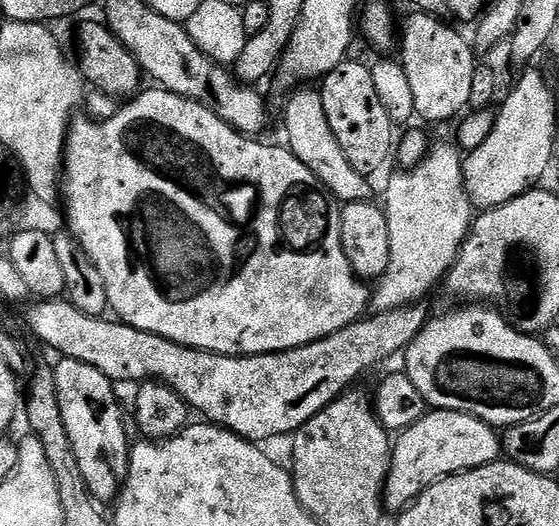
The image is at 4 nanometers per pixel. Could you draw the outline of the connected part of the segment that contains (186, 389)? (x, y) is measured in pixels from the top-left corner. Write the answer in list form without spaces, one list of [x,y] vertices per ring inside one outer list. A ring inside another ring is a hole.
[[[41,299],[29,309],[29,329],[38,337],[41,341],[46,341],[53,349],[58,349],[61,352],[60,356],[62,358],[70,357],[76,361],[82,361],[87,363],[91,367],[95,367],[99,371],[103,371],[103,375],[107,375],[109,380],[114,383],[120,383],[120,381],[133,381],[132,383],[144,383],[150,379],[155,381],[163,381],[165,384],[172,387],[179,395],[182,397],[189,406],[190,410],[196,411],[197,409],[201,413],[205,413],[204,420],[206,422],[220,425],[223,429],[230,429],[233,433],[236,433],[238,437],[244,437],[245,440],[254,443],[266,443],[272,437],[281,437],[286,433],[286,435],[292,435],[296,433],[299,427],[303,427],[303,423],[307,423],[312,419],[316,413],[323,411],[327,408],[335,398],[341,396],[342,393],[346,392],[350,388],[349,385],[352,381],[357,381],[361,376],[364,375],[368,369],[373,369],[376,365],[381,365],[384,363],[388,357],[393,357],[400,354],[402,351],[408,349],[410,343],[417,338],[417,332],[420,331],[423,326],[425,326],[427,320],[427,314],[421,310],[421,307],[406,307],[404,309],[392,309],[386,313],[376,312],[374,315],[366,316],[360,321],[354,321],[353,324],[343,327],[337,333],[332,333],[327,335],[323,339],[318,341],[312,341],[309,345],[304,345],[298,349],[288,349],[282,353],[260,353],[259,355],[251,355],[250,357],[228,357],[222,353],[208,353],[202,349],[189,349],[185,345],[180,345],[174,341],[168,341],[163,339],[159,335],[154,333],[148,333],[147,331],[139,331],[135,327],[122,323],[120,320],[112,319],[113,321],[105,321],[104,316],[92,317],[87,315],[83,311],[79,311],[79,307],[75,307],[71,304],[68,299]]]

